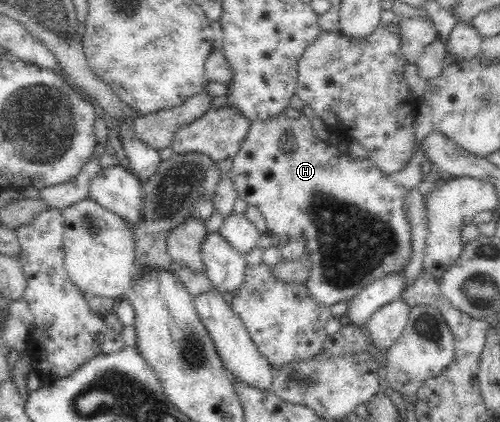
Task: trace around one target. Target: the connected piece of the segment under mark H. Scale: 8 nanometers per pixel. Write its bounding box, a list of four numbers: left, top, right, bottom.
[226,98,434,307]

